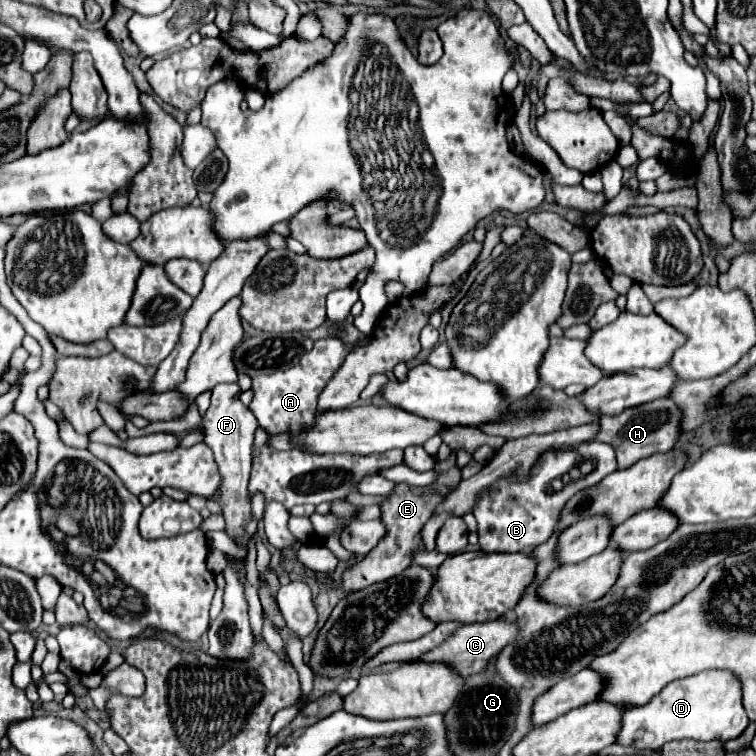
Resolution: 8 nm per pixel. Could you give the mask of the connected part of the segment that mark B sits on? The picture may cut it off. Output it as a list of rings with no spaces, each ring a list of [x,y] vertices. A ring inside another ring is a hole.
[[[589,442],[579,444],[577,450],[569,452],[545,452],[533,466],[529,482],[511,482],[501,478],[493,488],[485,490],[479,496],[479,502],[473,510],[477,518],[479,546],[485,552],[527,552],[537,544],[543,544],[557,528],[557,516],[561,514],[561,504],[575,496],[577,492],[599,484],[609,472],[617,470],[615,452],[609,444]],[[571,470],[587,470],[581,478],[573,480]]]

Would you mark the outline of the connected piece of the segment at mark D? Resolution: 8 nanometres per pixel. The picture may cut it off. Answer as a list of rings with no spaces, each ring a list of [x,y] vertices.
[[[705,670],[665,686],[649,704],[629,708],[623,714],[623,728],[617,736],[617,744],[635,746],[639,750],[659,750],[671,740],[733,740],[749,724],[743,708],[741,682],[729,670]]]

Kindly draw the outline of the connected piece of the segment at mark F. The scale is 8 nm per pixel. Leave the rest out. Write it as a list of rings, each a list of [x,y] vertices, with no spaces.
[[[219,384],[211,392],[211,406],[207,414],[203,416],[203,434],[205,434],[205,444],[213,450],[215,460],[219,464],[219,472],[223,476],[221,482],[221,496],[219,500],[223,502],[223,512],[221,516],[225,518],[227,532],[243,536],[243,524],[251,522],[251,504],[247,496],[247,482],[249,482],[249,470],[251,470],[251,446],[253,446],[253,436],[257,430],[257,418],[253,412],[249,412],[247,406],[239,402],[239,386],[237,384]]]

